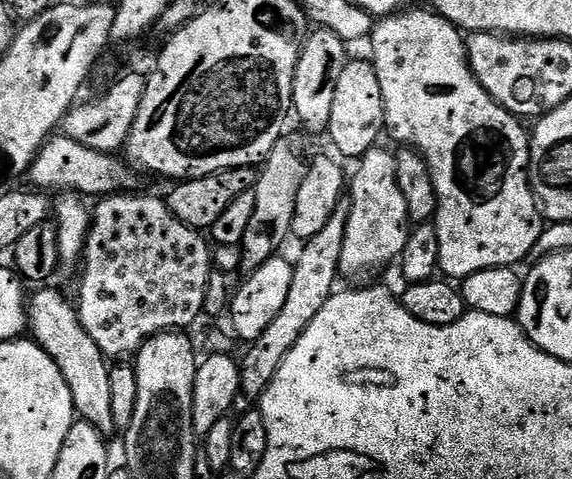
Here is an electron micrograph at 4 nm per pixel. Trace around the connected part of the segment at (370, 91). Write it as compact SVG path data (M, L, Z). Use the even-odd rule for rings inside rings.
M347 60L344 71L336 79L336 95L332 99L332 119L328 138L346 157L361 159L369 149L379 144L378 136L383 136L384 99L380 91L380 79L369 60Z

